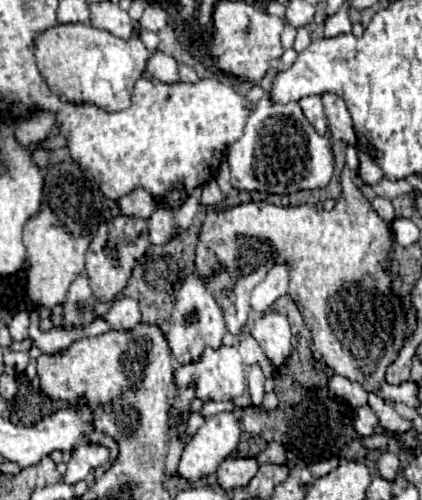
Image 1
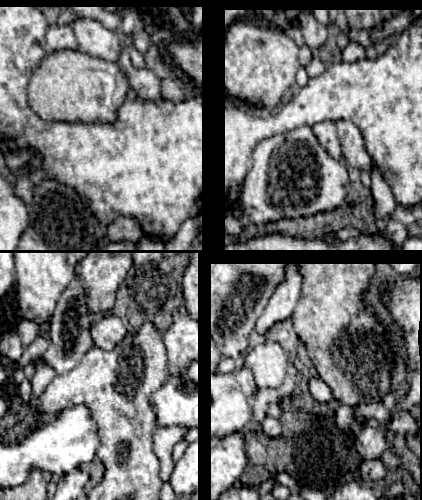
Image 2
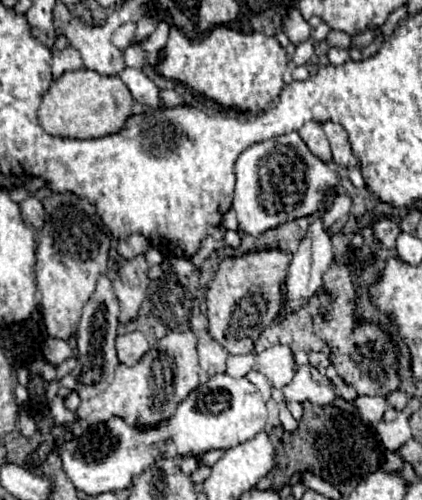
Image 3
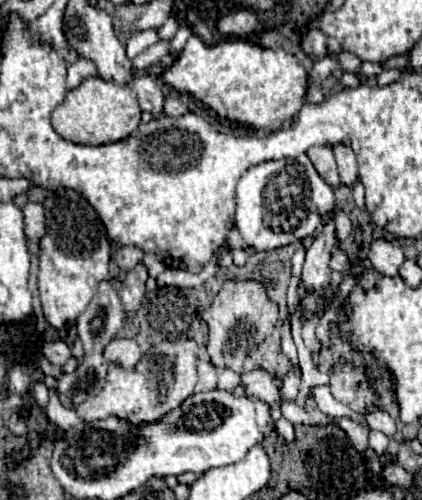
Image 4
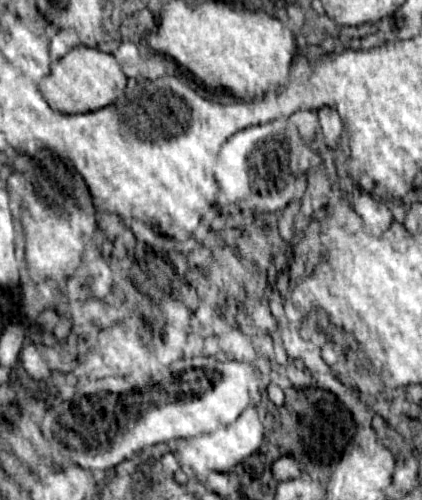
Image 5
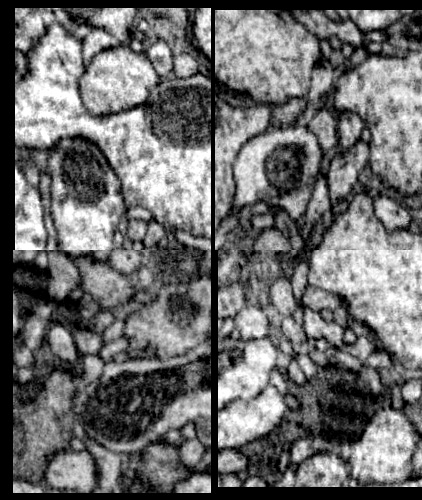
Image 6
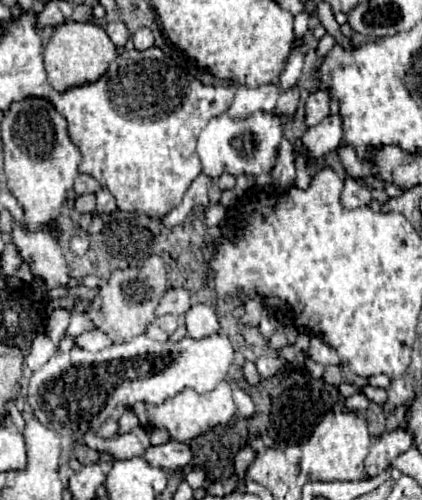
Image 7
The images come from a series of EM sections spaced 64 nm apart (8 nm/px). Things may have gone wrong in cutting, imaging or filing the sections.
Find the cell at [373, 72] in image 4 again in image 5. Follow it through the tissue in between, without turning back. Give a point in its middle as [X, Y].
[344, 37]

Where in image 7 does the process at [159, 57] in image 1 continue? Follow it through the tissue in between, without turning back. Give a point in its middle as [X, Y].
[119, 35]

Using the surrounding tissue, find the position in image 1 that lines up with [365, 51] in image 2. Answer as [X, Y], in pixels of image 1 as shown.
[351, 25]

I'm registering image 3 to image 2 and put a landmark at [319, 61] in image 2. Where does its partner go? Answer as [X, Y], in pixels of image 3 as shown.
[305, 64]

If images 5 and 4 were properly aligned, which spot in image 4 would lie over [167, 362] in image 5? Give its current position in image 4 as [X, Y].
[177, 396]

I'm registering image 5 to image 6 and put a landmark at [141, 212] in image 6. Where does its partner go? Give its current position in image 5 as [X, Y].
[109, 213]

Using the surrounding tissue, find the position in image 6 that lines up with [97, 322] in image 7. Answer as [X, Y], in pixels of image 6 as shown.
[148, 334]

